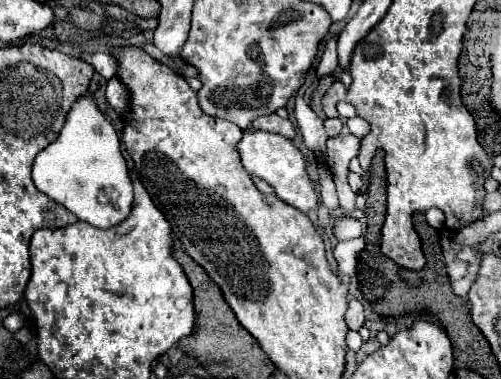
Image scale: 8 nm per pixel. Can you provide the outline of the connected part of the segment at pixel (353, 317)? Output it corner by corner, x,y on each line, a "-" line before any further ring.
351,300
347,314
345,314
345,322
351,330
359,330
365,324
365,316
363,316
363,304
359,300

